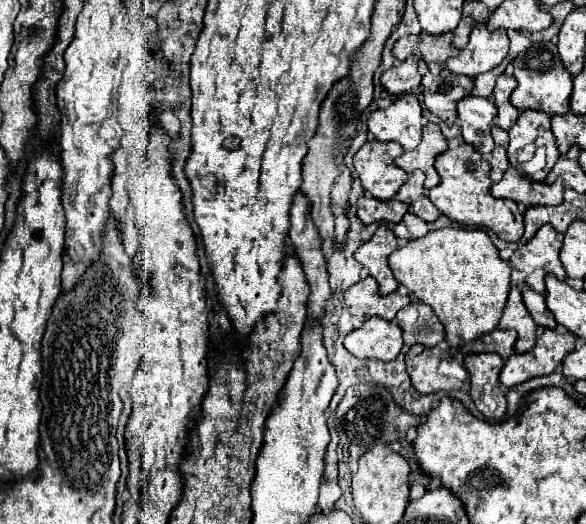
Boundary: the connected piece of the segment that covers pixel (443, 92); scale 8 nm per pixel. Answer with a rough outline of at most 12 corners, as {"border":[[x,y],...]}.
{"border":[[418,63],[424,103],[446,125],[456,121],[456,103],[474,81],[444,69],[432,75]]}

